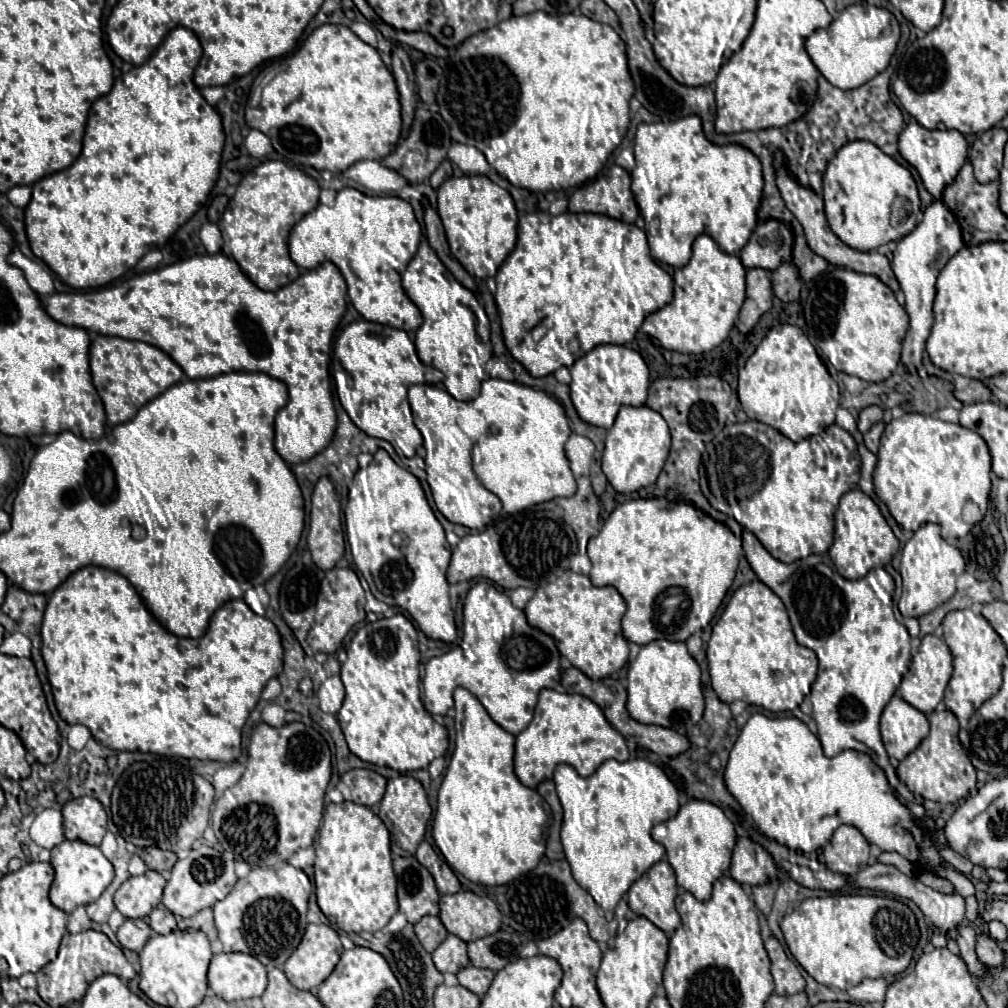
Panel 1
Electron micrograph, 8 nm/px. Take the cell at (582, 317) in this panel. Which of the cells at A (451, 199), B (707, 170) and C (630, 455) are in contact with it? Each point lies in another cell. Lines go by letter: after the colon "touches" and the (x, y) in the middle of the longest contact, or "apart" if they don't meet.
A: touches (512, 249)
B: touches (648, 245)
C: apart

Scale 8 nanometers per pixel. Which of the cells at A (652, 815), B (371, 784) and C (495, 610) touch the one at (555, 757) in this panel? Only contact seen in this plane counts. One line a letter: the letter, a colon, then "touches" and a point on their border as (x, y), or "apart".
A: touches (593, 772)
B: apart
C: touches (535, 708)

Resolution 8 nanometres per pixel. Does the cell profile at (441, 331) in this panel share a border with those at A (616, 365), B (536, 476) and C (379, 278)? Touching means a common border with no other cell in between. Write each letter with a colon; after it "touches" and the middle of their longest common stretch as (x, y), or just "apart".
A: apart
B: touches (463, 400)
C: touches (405, 290)

